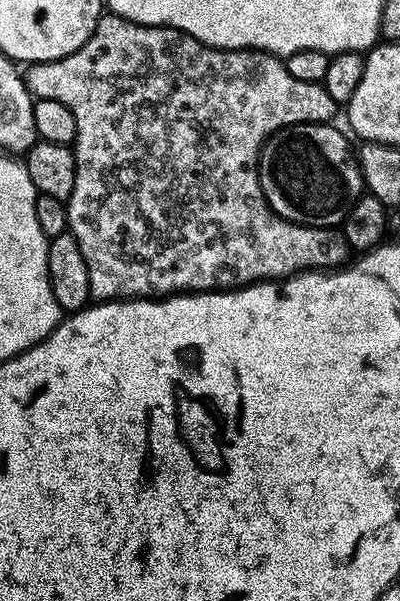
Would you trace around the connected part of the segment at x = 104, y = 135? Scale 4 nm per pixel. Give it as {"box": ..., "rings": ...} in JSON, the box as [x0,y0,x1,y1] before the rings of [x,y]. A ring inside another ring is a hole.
{"box":[25,17,349,302],"rings":[[[100,17],[93,35],[77,51],[56,61],[36,61],[25,69],[27,90],[36,98],[57,99],[73,111],[77,119],[77,135],[73,142],[75,155],[75,186],[67,200],[67,227],[85,255],[89,267],[89,291],[96,302],[120,299],[159,299],[177,293],[206,293],[220,289],[241,289],[257,281],[277,281],[300,271],[326,270],[339,267],[348,260],[349,246],[342,232],[298,225],[272,213],[259,182],[259,154],[272,133],[289,125],[327,123],[337,112],[334,99],[322,83],[301,83],[289,75],[286,64],[271,53],[259,49],[214,49],[203,45],[193,35],[185,35],[164,25],[138,25],[124,17]]]}

